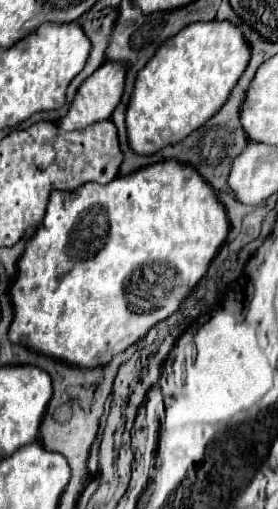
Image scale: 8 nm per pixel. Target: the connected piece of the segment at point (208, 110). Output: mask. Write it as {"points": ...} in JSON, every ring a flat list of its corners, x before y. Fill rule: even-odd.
{"points":[[194,22,170,38,166,44,160,46,156,56,140,70,134,94,130,98,126,110,126,128,128,128,128,142,136,154,154,154,164,146,178,144,188,134,198,130,206,120,210,120,228,100,234,84,244,74,244,68,250,60,250,48,244,40,240,28,228,22]]}

